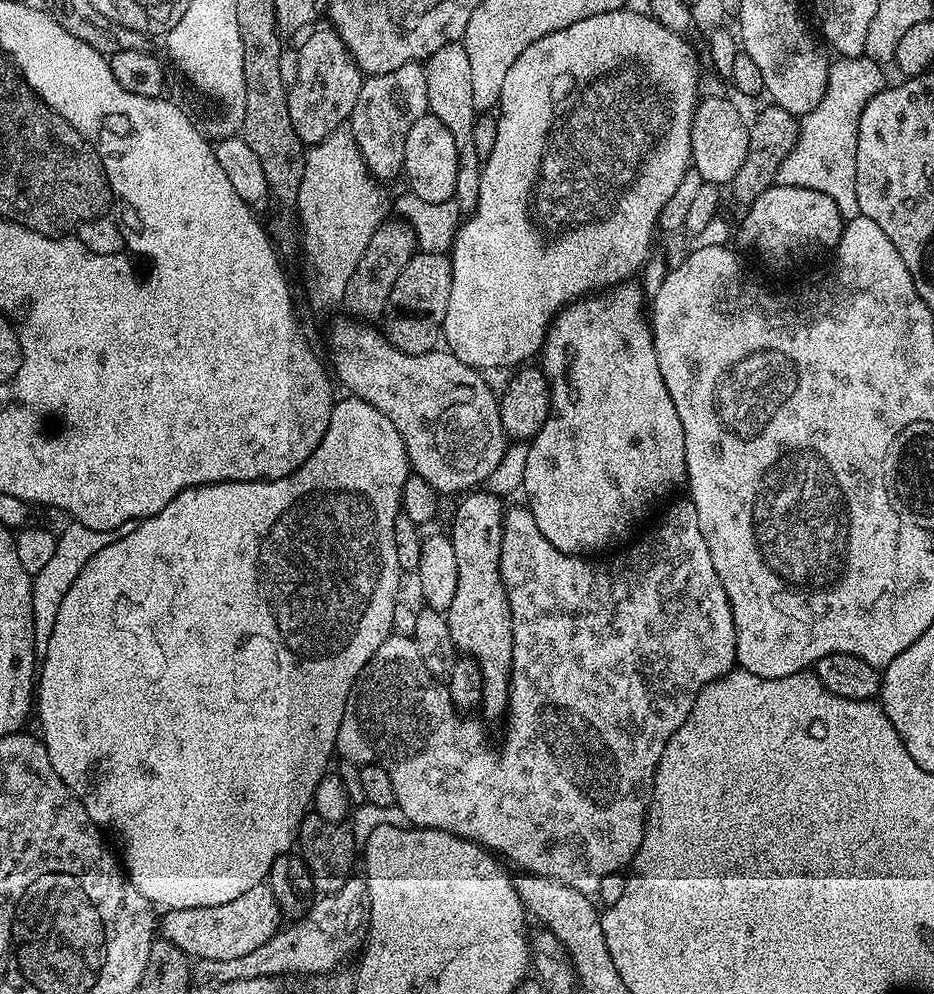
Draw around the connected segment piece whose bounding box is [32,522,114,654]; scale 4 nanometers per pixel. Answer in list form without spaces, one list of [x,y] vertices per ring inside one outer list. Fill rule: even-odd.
[[[68,522],[56,538],[56,549],[50,557],[50,563],[43,570],[38,570],[38,574],[32,577],[32,601],[34,602],[34,634],[36,635],[36,651],[43,654],[50,642],[50,634],[54,630],[54,621],[58,619],[58,609],[62,606],[62,598],[66,598],[66,590],[74,586],[74,578],[82,574],[82,566],[98,554],[113,540],[111,531],[90,530],[86,526],[75,522]]]

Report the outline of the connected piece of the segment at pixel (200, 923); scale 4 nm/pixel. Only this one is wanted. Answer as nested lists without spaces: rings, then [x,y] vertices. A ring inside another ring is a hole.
[[[267,882],[253,886],[222,906],[198,906],[197,908],[169,908],[159,917],[158,932],[166,942],[172,943],[193,961],[229,960],[251,954],[282,927],[282,909],[274,898]]]

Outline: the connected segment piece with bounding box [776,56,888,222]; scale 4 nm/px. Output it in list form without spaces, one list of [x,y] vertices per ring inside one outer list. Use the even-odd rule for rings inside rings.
[[[840,56],[836,60],[828,67],[827,88],[822,101],[801,117],[799,137],[779,166],[776,183],[829,195],[847,222],[860,215],[857,200],[858,123],[866,102],[887,87],[888,80],[879,61],[865,56]]]

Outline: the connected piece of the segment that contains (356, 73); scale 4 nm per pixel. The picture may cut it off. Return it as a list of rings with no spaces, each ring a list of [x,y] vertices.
[[[323,27],[312,30],[317,32],[307,33],[309,36],[296,56],[296,77],[293,80],[291,77],[287,89],[290,122],[294,126],[294,134],[298,134],[306,146],[322,142],[351,117],[362,83],[360,67],[352,60],[342,38],[331,27]]]

